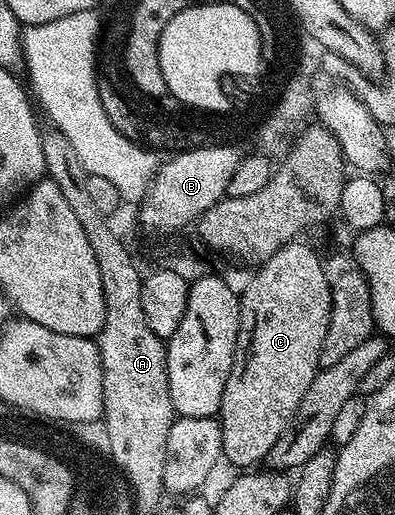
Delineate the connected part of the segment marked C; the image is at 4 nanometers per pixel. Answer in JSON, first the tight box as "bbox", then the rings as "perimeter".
{"bbox":[218,240,332,468],"perimeter":[[[303,240],[286,242],[252,274],[255,275],[248,280],[247,287],[241,290],[235,359],[229,380],[225,380],[218,413],[223,458],[235,466],[243,466],[239,468],[258,467],[291,425],[301,396],[305,396],[309,384],[313,384],[313,376],[321,369],[321,344],[325,344],[325,332],[329,332],[331,311],[332,279],[323,271],[318,252],[306,246]]]}

